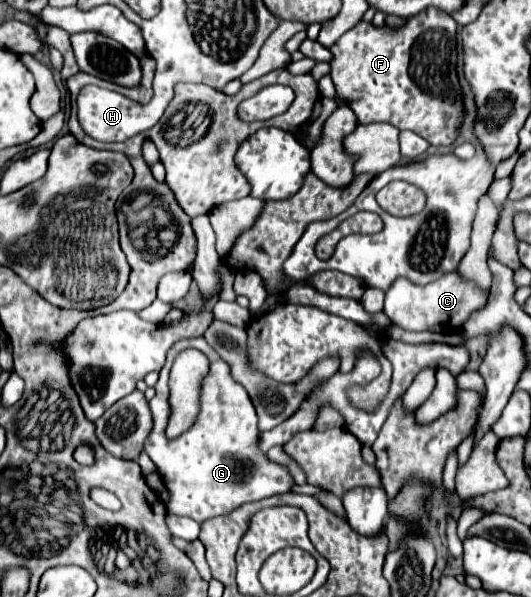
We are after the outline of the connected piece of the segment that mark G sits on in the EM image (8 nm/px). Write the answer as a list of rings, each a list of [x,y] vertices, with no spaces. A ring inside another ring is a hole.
[[[182,339],[178,341],[166,357],[166,363],[160,371],[160,379],[154,385],[156,395],[150,399],[150,411],[154,419],[152,433],[144,443],[144,451],[154,461],[162,481],[170,493],[168,497],[168,513],[190,517],[196,523],[206,519],[226,515],[238,509],[244,503],[260,501],[278,493],[288,493],[294,485],[290,471],[284,465],[278,465],[268,459],[268,455],[260,453],[256,441],[260,439],[258,431],[258,417],[254,405],[246,393],[246,389],[236,383],[230,375],[228,363],[220,359],[220,355],[202,339]],[[196,347],[210,359],[210,373],[202,381],[202,395],[200,395],[200,415],[190,431],[180,435],[178,439],[168,439],[164,435],[170,405],[168,405],[168,373],[172,361],[182,349]]]

